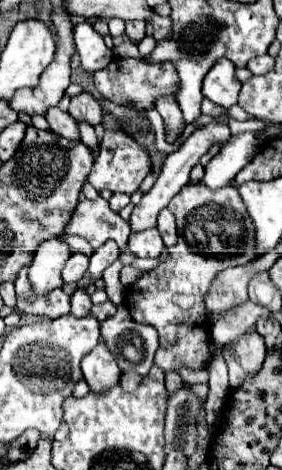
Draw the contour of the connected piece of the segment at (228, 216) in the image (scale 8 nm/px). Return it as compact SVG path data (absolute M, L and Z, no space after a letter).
M203 182L199 184L187 184L167 206L175 218L177 218L177 230L179 230L179 242L169 248L169 258L161 262L157 268L145 272L139 280L139 290L143 294L141 302L131 306L131 316L139 324L149 324L159 332L159 350L154 357L154 365L163 370L179 370L181 366L187 366L191 370L207 368L209 362L209 324L207 312L205 312L205 294L213 282L213 278L231 266L247 264L255 258L255 228L247 214L247 208L239 196L239 192L233 186L211 190Z

